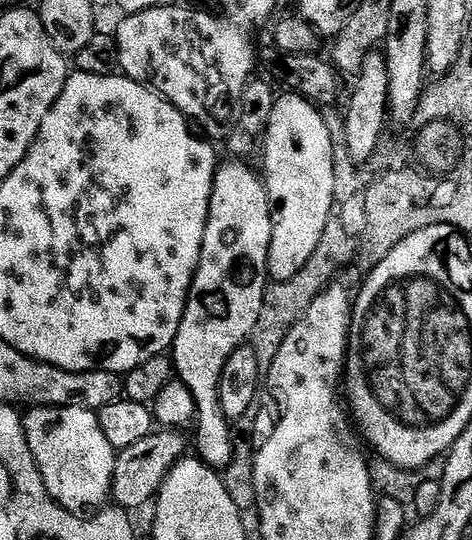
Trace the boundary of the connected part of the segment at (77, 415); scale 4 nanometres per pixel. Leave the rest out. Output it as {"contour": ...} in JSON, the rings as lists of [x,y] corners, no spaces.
{"contour":[[[84,406],[41,407],[28,410],[21,419],[22,437],[39,470],[43,488],[68,513],[87,513],[91,511],[90,507],[102,508],[108,502],[106,499],[109,499],[117,451],[102,436],[96,416],[94,410]]]}

